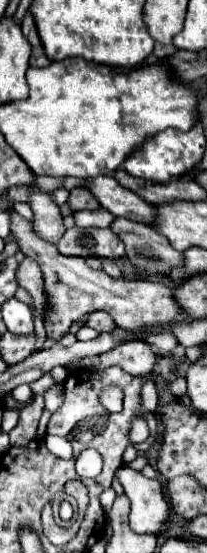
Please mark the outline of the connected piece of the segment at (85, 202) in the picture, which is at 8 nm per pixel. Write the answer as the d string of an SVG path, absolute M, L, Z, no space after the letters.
M84 188L72 190L66 204L70 206L72 212L76 212L76 210L96 210L96 208L100 208L100 204L96 202L96 198L94 198L92 194L88 194L88 190L84 190Z

